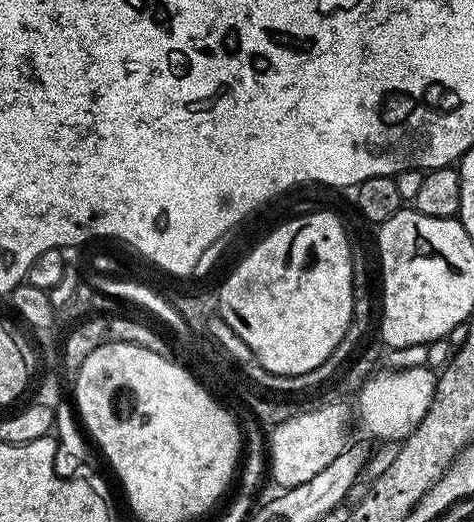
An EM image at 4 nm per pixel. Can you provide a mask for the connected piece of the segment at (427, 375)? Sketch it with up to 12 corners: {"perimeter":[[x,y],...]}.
{"perimeter":[[428,367],[380,371],[358,389],[376,441],[404,441],[435,396]]}

